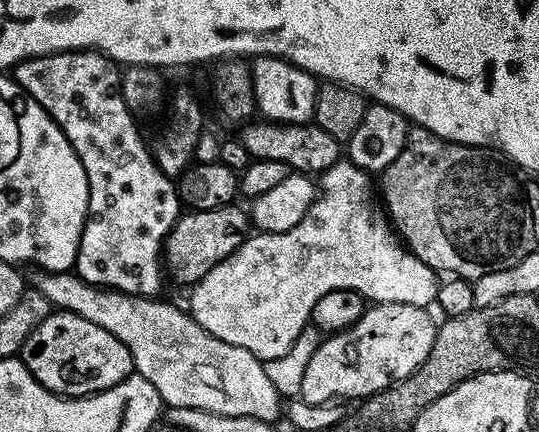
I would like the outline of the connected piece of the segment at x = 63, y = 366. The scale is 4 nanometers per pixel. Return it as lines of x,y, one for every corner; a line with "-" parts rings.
56,310
45,317
45,321
25,337
21,358
41,386
64,397
96,395
133,373
130,350
113,333
65,310

